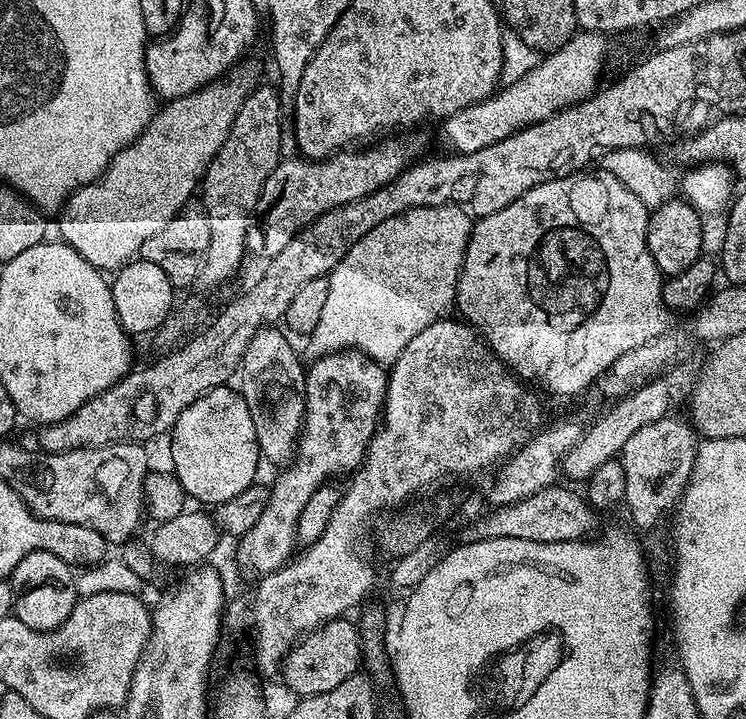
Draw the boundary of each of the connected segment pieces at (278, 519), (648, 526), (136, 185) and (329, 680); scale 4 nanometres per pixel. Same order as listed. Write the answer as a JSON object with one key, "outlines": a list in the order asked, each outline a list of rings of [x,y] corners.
{"outlines":[[[[355,350],[328,352],[321,360],[307,365],[304,377],[304,427],[300,429],[296,454],[281,471],[285,472],[270,484],[268,506],[262,512],[262,518],[258,518],[258,522],[250,526],[246,535],[239,537],[238,540],[240,549],[237,550],[236,556],[246,571],[253,572],[253,577],[259,578],[276,572],[293,559],[292,547],[297,547],[298,544],[296,538],[298,514],[302,514],[302,506],[306,506],[310,494],[314,494],[314,490],[318,490],[323,484],[335,481],[337,479],[335,476],[347,477],[360,467],[368,452],[372,435],[376,433],[376,425],[380,423],[387,389],[388,374],[385,365],[377,364],[363,352]]],[[[676,414],[663,416],[658,422],[650,422],[650,426],[642,426],[642,430],[630,434],[618,457],[622,470],[626,470],[623,503],[628,504],[633,522],[642,531],[654,531],[664,519],[667,521],[673,515],[690,482],[697,447],[696,429],[687,419],[679,420]]],[[[237,67],[227,78],[213,80],[197,92],[167,101],[140,137],[123,148],[94,183],[82,186],[65,200],[59,213],[59,239],[108,274],[133,259],[142,242],[154,238],[193,199],[192,191],[197,191],[208,165],[222,150],[238,110],[258,84],[255,74],[244,67]]],[[[348,618],[327,620],[325,624],[297,640],[295,646],[288,651],[282,661],[284,684],[290,691],[297,692],[297,697],[326,694],[326,690],[342,686],[342,682],[361,667],[360,632],[353,621],[352,624]]]]}

